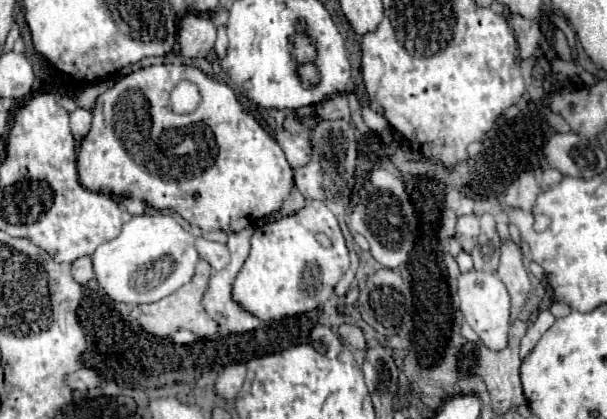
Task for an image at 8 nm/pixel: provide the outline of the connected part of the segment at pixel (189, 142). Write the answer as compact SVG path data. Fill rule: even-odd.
M152 64L140 68L98 96L92 116L90 132L84 136L78 152L78 176L82 186L88 190L108 196L138 198L158 210L174 210L192 226L198 226L206 232L244 230L256 220L278 212L284 200L290 196L294 170L286 162L278 142L242 110L234 90L228 84L208 78L198 68L174 64ZM184 78L198 84L202 92L202 104L198 112L178 116L168 108L168 98L170 90Z

